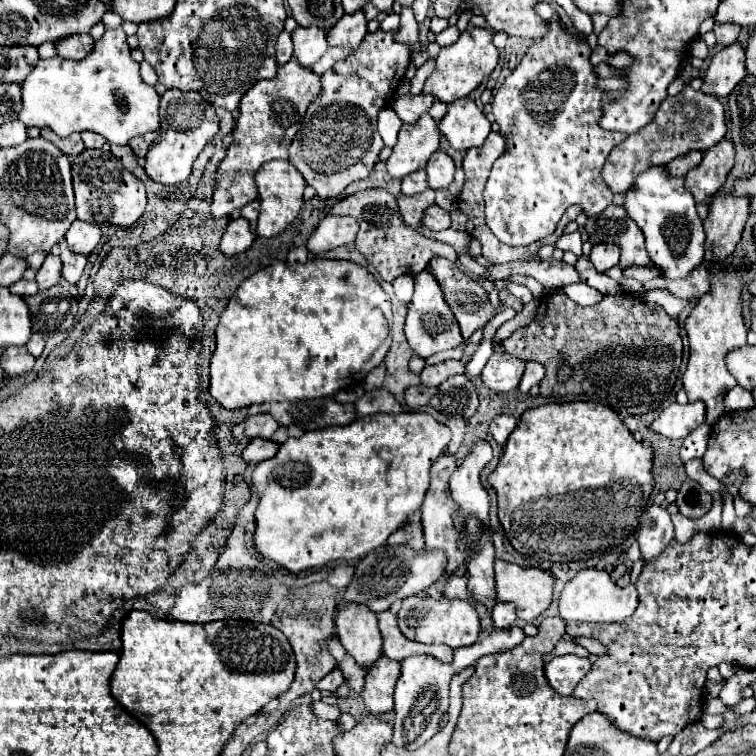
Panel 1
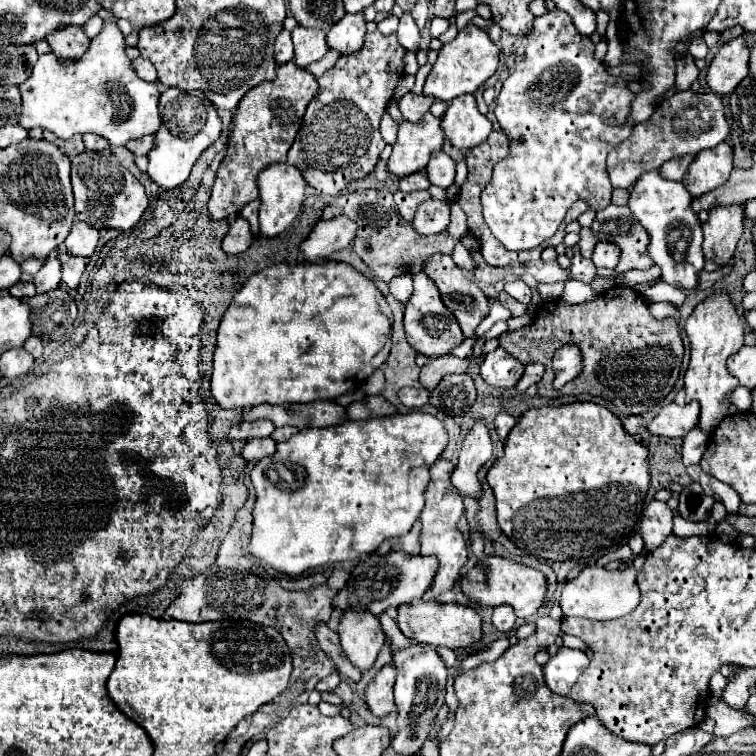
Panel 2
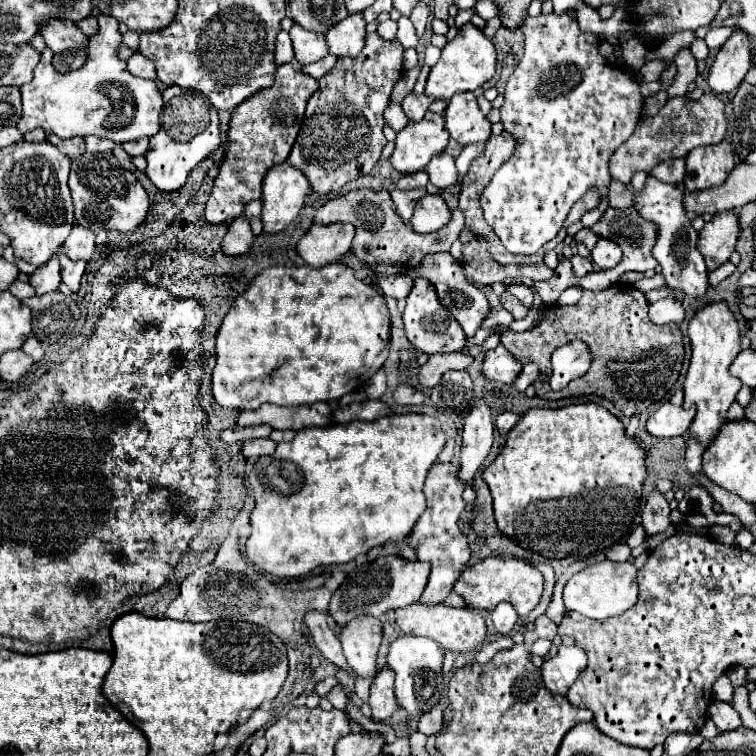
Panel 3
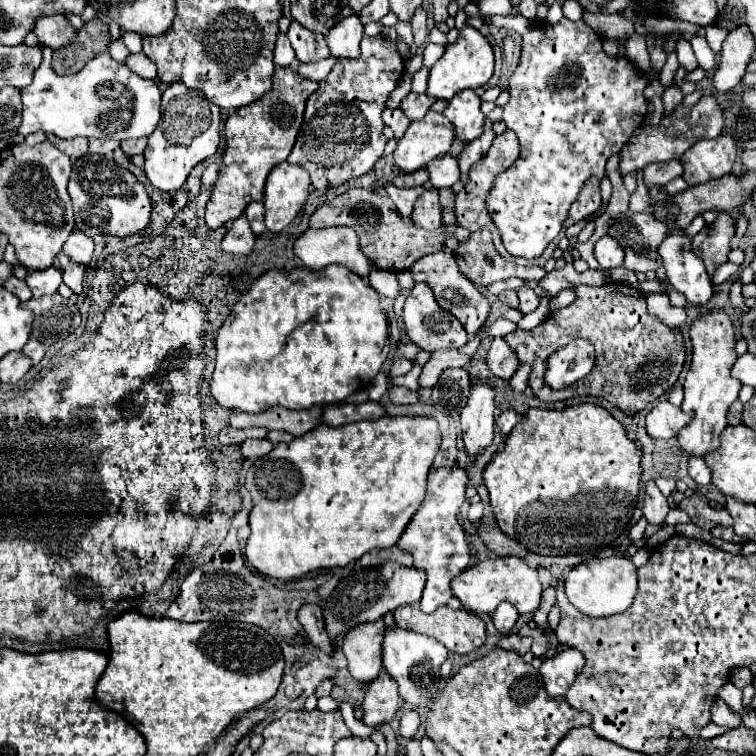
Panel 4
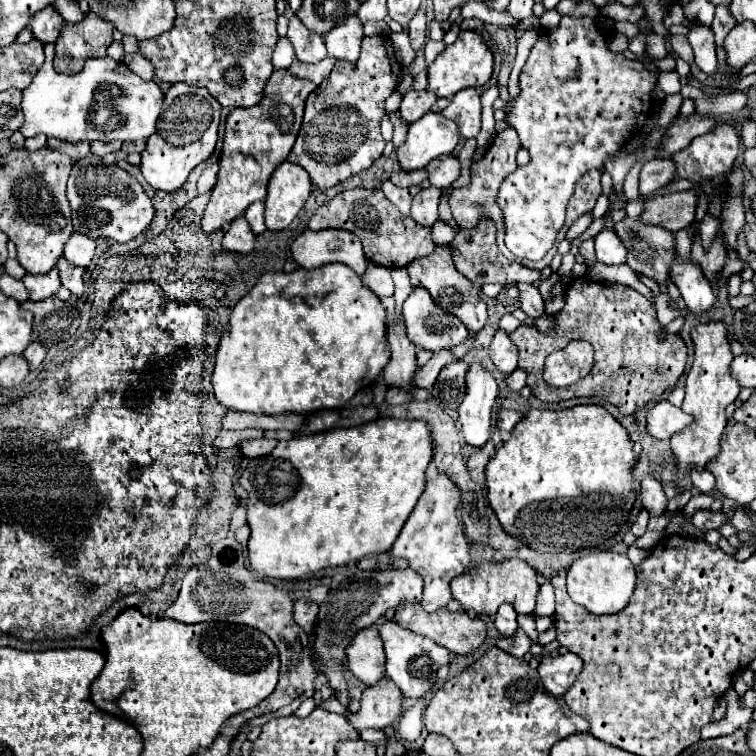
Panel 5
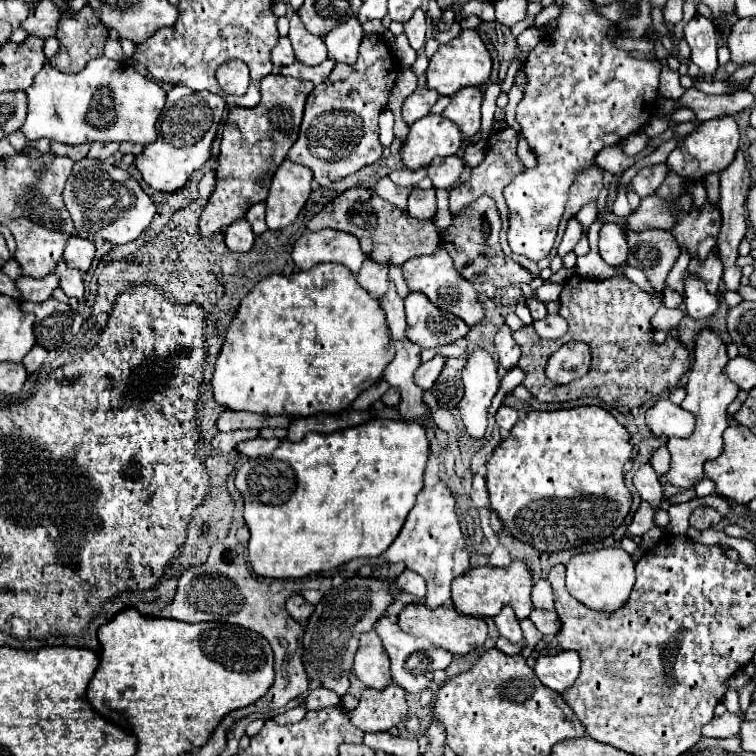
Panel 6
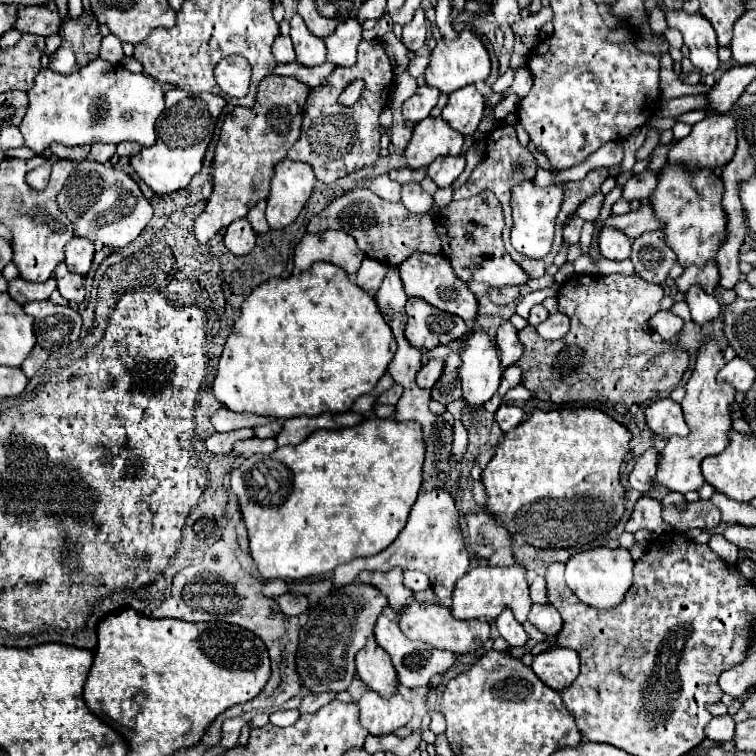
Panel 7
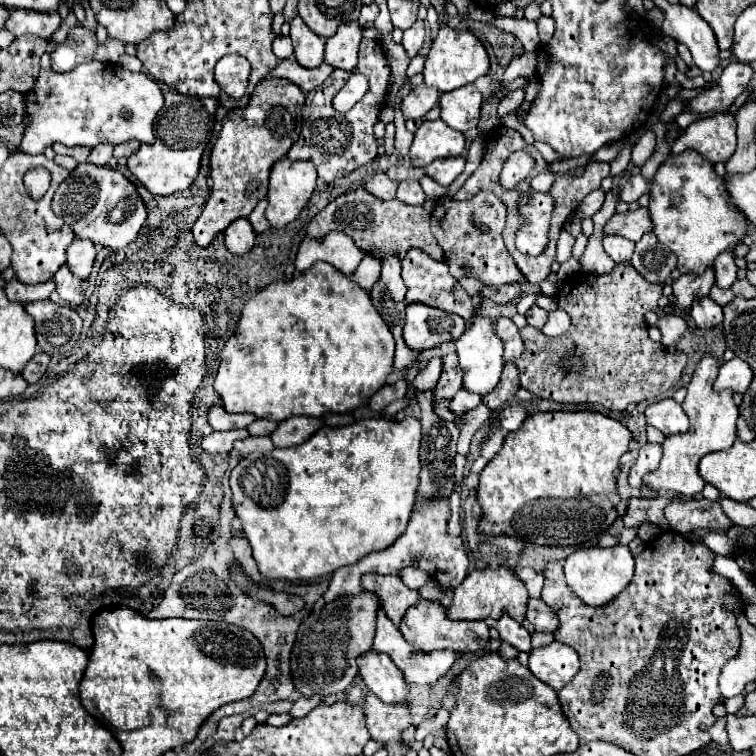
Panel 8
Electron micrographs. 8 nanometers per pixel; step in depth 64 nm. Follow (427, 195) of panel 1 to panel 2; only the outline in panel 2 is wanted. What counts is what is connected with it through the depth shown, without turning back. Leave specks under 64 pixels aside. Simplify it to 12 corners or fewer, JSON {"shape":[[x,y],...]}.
{"shape":[[396,192],[394,202],[406,222],[414,220],[416,208],[430,192]]}

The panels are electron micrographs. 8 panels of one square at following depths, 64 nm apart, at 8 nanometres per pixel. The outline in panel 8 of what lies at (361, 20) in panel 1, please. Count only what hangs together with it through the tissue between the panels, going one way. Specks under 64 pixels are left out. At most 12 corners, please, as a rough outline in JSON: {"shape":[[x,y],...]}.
{"shape":[[340,24],[326,40],[324,62],[352,72],[362,28]]}

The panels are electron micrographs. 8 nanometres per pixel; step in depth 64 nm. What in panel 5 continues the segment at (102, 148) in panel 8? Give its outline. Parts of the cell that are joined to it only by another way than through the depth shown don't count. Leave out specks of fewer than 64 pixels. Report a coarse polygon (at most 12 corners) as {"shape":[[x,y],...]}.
{"shape":[[92,142],[90,150],[96,156],[106,156],[120,150],[120,142]]}

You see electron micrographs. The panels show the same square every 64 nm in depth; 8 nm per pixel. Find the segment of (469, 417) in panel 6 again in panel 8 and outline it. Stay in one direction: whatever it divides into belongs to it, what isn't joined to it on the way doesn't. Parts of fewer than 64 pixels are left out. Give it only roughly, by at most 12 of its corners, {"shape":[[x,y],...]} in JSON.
{"shape":[[474,314],[456,340],[462,386],[490,394],[502,374],[502,342]]}

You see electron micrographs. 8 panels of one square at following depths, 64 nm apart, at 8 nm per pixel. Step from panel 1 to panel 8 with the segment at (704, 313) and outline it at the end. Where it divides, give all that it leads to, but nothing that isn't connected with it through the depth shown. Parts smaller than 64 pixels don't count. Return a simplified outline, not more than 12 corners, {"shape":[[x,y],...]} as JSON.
{"shape":[[704,356],[682,408],[690,428],[668,436],[658,492],[698,494],[702,456],[736,440],[732,392],[716,392],[720,362]]}

